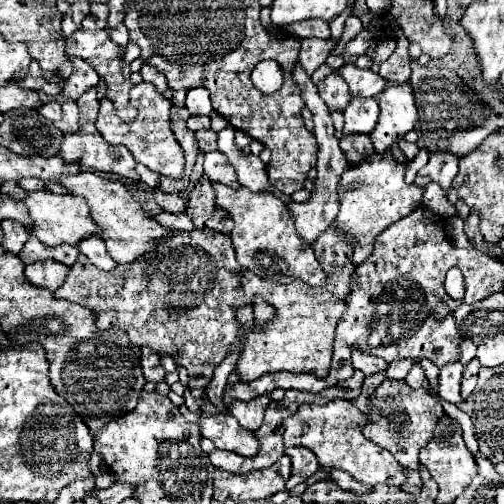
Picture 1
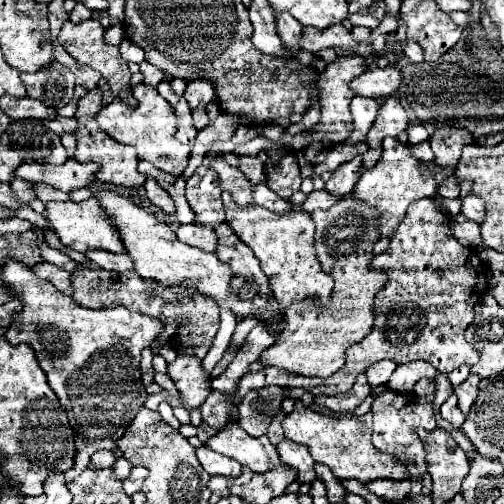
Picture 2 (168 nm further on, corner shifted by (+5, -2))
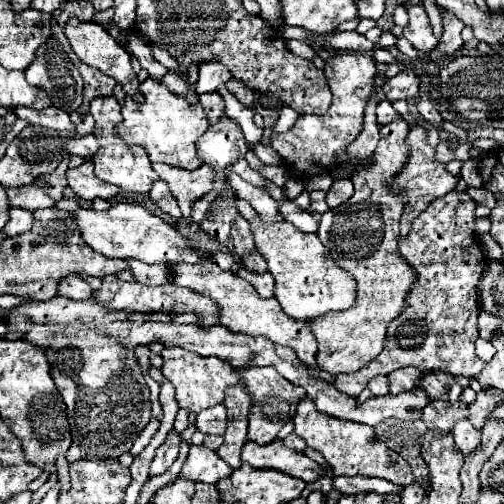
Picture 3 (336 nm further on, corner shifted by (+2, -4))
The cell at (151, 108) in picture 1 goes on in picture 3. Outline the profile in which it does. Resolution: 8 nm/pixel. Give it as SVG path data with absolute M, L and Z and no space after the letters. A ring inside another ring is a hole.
M147 78L139 86L139 92L145 96L145 102L139 104L131 96L125 98L125 104L121 108L123 122L115 126L117 136L131 146L143 146L151 162L163 162L183 170L197 170L203 162L197 158L195 142L205 134L209 126L203 108L199 104L189 106L183 98L171 94L161 82L153 78Z

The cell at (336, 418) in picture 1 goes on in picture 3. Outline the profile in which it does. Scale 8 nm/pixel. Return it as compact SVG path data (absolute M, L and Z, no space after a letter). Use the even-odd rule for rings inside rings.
M305 398L299 402L297 412L293 416L293 424L295 424L295 434L301 436L309 448L313 448L325 456L325 460L329 462L329 466L333 470L333 476L357 476L357 474L375 476L375 478L385 478L403 488L413 484L411 466L401 458L401 454L387 448L377 438L377 434L371 426L363 426L357 422L345 422L345 420L327 416L315 408L311 398Z

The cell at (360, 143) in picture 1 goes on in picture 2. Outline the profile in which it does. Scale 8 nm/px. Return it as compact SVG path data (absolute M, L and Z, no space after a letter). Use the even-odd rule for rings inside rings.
M356 156L352 162L338 166L332 172L332 178L326 182L324 190L334 198L342 198L342 196L350 194L358 182L358 178L360 178L360 164L362 164L362 158Z

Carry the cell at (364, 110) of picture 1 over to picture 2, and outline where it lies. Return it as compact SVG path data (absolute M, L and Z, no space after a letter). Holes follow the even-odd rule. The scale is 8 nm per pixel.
M356 96L350 104L352 108L352 118L354 118L354 132L350 136L350 140L358 140L358 138L364 138L378 114L378 108L380 108L380 102L376 98L362 98L362 96Z

